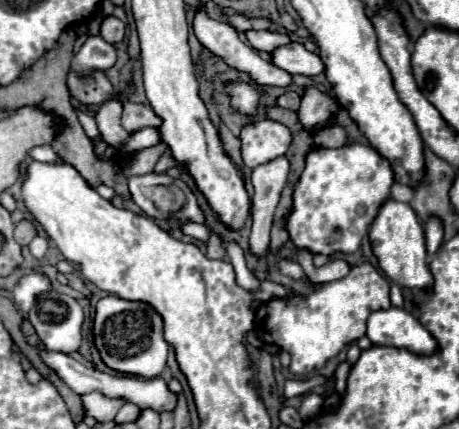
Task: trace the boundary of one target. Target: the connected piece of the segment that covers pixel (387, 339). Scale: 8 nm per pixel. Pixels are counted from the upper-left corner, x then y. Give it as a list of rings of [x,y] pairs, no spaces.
[[[388,308],[372,312],[366,336],[376,346],[406,348],[412,354],[430,356],[438,350],[436,338],[420,324],[420,320],[404,308]]]

